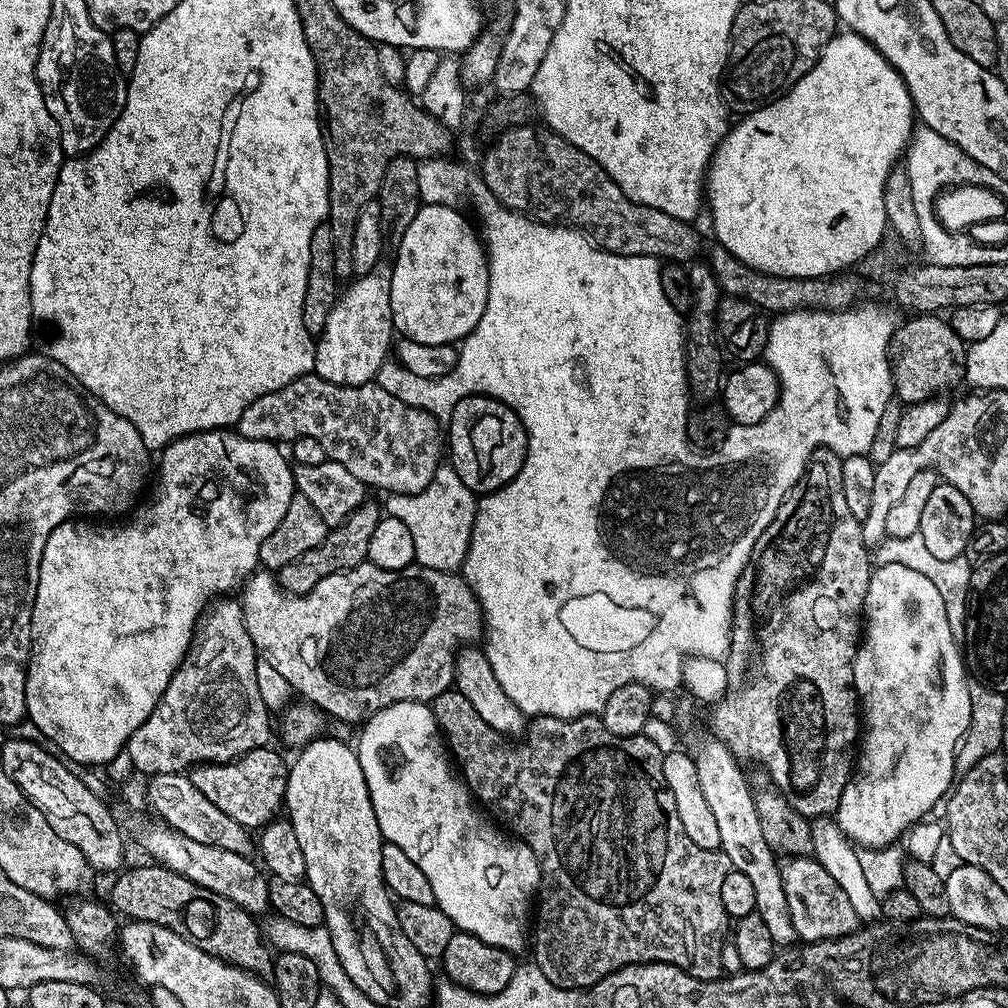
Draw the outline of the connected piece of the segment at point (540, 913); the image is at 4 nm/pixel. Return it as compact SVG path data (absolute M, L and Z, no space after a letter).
M449 690L438 694L438 698L430 702L430 707L446 741L451 759L464 783L468 785L469 792L513 837L528 844L538 858L540 886L538 907L534 912L534 936L536 932L534 963L542 970L542 974L546 974L546 978L550 978L550 982L554 982L554 986L569 990L575 988L591 990L602 978L631 964L673 964L686 970L686 974L694 978L720 979L724 972L722 948L730 932L730 918L722 906L722 881L726 878L726 874L730 874L734 869L730 858L726 858L724 852L702 850L702 846L694 846L694 842L690 842L690 837L686 835L686 830L682 830L678 809L674 807L674 794L670 794L670 786L666 786L666 778L662 778L664 752L648 737L648 734L638 736L610 734L604 721L596 714L579 716L573 720L537 716L527 725L522 742L513 742L498 730L494 730L494 726L486 726L486 722L482 722L482 717L475 712L474 706L470 706L470 701L462 698L460 692Z

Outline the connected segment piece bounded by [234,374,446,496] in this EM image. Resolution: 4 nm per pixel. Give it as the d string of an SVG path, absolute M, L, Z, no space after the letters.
M315 374L300 376L294 382L274 390L270 394L262 394L246 410L242 410L240 420L234 425L235 431L242 438L251 440L270 440L273 442L291 442L299 436L318 438L322 442L322 450L326 450L329 460L338 462L354 474L369 489L381 488L384 494L413 496L430 484L437 469L442 466L440 455L445 455L446 440L442 435L441 421L434 419L428 412L414 406L406 406L406 402L398 402L394 394L386 394L382 386L371 382L364 385L335 385L324 381Z

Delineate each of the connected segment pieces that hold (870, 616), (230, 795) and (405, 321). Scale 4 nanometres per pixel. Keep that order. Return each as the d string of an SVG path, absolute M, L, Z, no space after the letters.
M882 564L873 571L868 583L868 593L864 599L862 639L857 647L852 669L854 670L852 685L856 687L858 708L862 713L862 739L858 744L858 759L855 761L852 777L846 782L846 790L842 790L842 798L840 805L836 807L834 819L838 827L848 835L848 839L861 849L886 848L895 845L896 839L900 840L913 825L923 821L929 815L927 812L940 799L941 803L949 795L954 777L957 775L956 748L970 726L970 690L968 689L970 677L964 667L961 645L953 637L950 622L946 622L946 606L942 602L942 594L938 594L930 578L918 574L918 570L910 570L910 566L897 564Z
M265 746L250 750L236 760L227 760L225 764L195 765L190 775L194 786L198 786L198 790L202 790L202 794L222 810L222 814L230 814L230 818L243 828L259 830L277 819L285 807L289 767L287 759L284 761L272 746Z
M424 204L414 214L414 222L406 226L406 234L402 234L402 242L394 252L393 282L390 285L390 301L393 307L393 326L403 339L414 342L426 342L427 344L456 344L462 342L478 326L478 318L482 318L482 310L486 310L486 298L488 297L488 257L485 245L478 235L477 229L468 225L468 220L459 212L459 207L450 204Z

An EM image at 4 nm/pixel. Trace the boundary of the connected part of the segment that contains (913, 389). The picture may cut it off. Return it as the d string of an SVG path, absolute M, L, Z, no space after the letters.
M916 314L908 319L912 320L897 327L890 345L894 396L904 406L951 393L951 388L966 380L966 344L954 334L951 323L936 314Z

